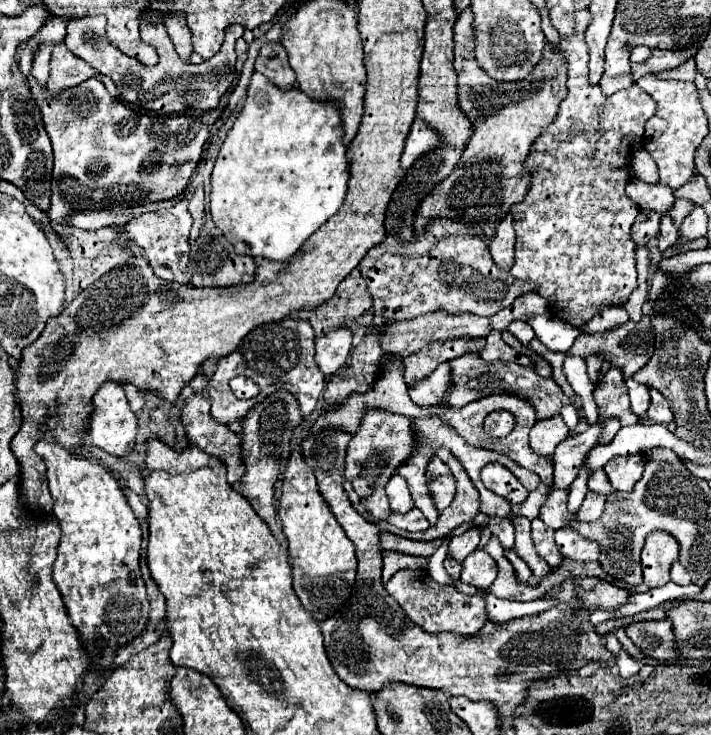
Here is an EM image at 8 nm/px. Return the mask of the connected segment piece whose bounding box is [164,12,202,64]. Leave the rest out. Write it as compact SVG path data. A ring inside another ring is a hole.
M180 12L164 14L164 26L166 26L166 30L168 30L168 34L174 42L174 48L178 52L178 56L184 62L188 62L188 58L190 58L192 64L200 64L202 58L196 56L196 52L192 52L192 42L190 42L192 36L190 36L190 28L186 24L186 16L180 14ZM190 52L192 52L192 56L190 56Z

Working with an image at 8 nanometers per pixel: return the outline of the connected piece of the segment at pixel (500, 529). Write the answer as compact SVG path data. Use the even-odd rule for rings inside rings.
M494 516L494 518L490 518L488 526L490 526L492 534L498 536L504 550L514 550L514 526L512 526L512 522L508 518Z

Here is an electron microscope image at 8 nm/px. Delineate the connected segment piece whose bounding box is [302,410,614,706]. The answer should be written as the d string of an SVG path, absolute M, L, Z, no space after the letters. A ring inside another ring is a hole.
M368 410L354 436L350 436L348 432L322 430L302 442L304 460L314 470L318 488L324 500L328 502L330 510L334 512L336 520L344 528L346 536L354 542L356 558L358 558L358 574L356 574L356 584L350 600L354 602L354 608L346 604L344 610L340 610L338 614L334 614L332 618L320 624L324 634L326 654L330 658L330 664L334 666L334 672L348 686L360 688L366 692L378 692L380 686L394 680L404 684L416 684L422 688L444 690L452 696L466 696L472 702L488 700L496 706L502 706L502 704L520 706L526 700L532 682L550 680L556 674L560 674L560 670L562 672L578 670L588 662L600 662L612 668L614 656L602 646L602 640L596 634L594 626L586 618L572 616L568 608L566 612L562 610L544 612L544 618L548 618L550 622L534 620L530 624L530 616L524 616L506 624L486 622L484 628L474 638L452 634L452 632L428 634L420 630L420 626L416 626L404 614L404 610L400 610L398 602L386 592L382 584L382 560L384 560L384 582L388 582L392 574L396 574L402 568L424 568L424 558L408 556L392 550L382 552L376 524L364 520L352 508L342 488L342 482L344 482L344 476L346 480L354 480L364 468L364 464L368 462L372 452L388 454L388 468L384 468L384 472L380 474L374 486L374 494L362 500L366 510L374 518L384 520L388 518L388 514L392 514L384 486L396 474L396 466L400 466L400 462L404 462L404 458L408 458L412 450L416 450L416 434L412 434L412 418L402 414L396 416L386 410ZM344 456L346 456L346 474L344 474ZM564 644L568 652L574 648L582 648L580 662L578 662L578 656L576 660L574 656L564 660L562 656Z

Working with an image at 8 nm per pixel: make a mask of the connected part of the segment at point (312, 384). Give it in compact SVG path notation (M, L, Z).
M286 316L278 322L262 324L262 326L254 328L250 334L246 334L234 352L230 352L228 356L222 356L218 360L216 372L208 382L208 394L210 394L210 402L212 402L212 408L210 408L212 420L230 426L234 422L242 422L244 416L248 414L248 410L252 410L252 406L260 404L260 400L244 402L244 400L234 398L234 394L230 392L230 386L228 386L230 378L234 378L234 376L252 378L262 388L264 396L270 396L274 386L288 390L298 400L302 418L308 418L318 404L318 398L324 390L324 380L326 380L326 376L320 374L320 370L314 362L314 354L316 354L314 340L316 340L316 334L314 334L312 326L298 316Z

